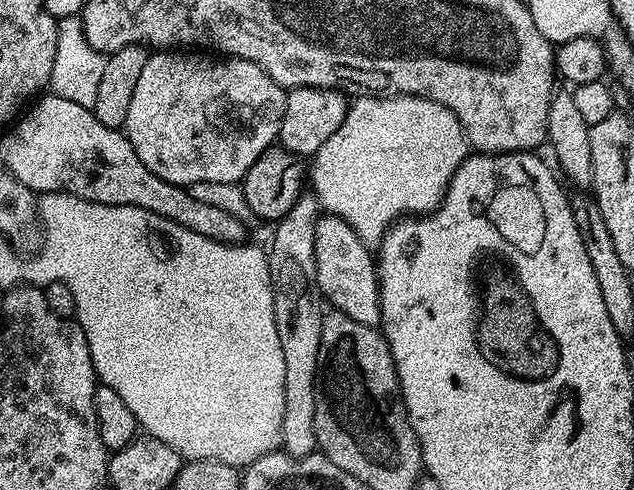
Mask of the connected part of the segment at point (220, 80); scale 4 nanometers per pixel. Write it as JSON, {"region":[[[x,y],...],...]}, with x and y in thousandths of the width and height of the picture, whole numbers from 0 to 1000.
{"region":[[[244,106],[229,122],[216,180],[210,180],[197,271],[222,335],[254,367],[297,384],[312,371],[382,373],[405,318],[435,296],[451,210],[453,184],[385,118],[328,114],[320,106]]]}

